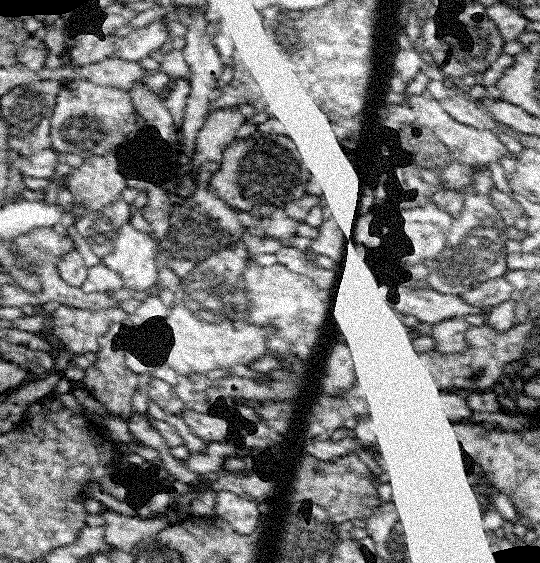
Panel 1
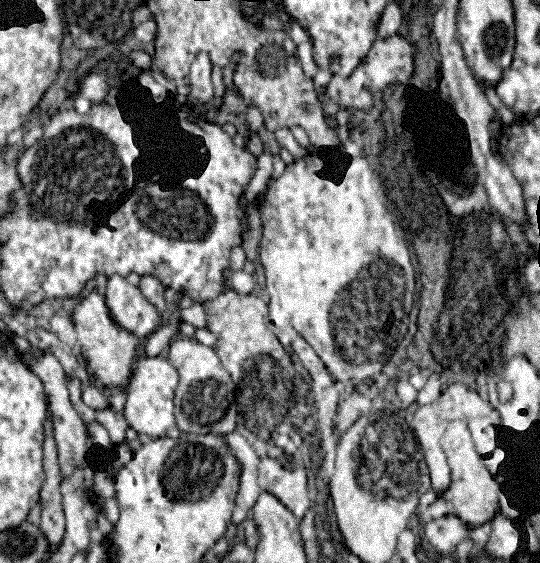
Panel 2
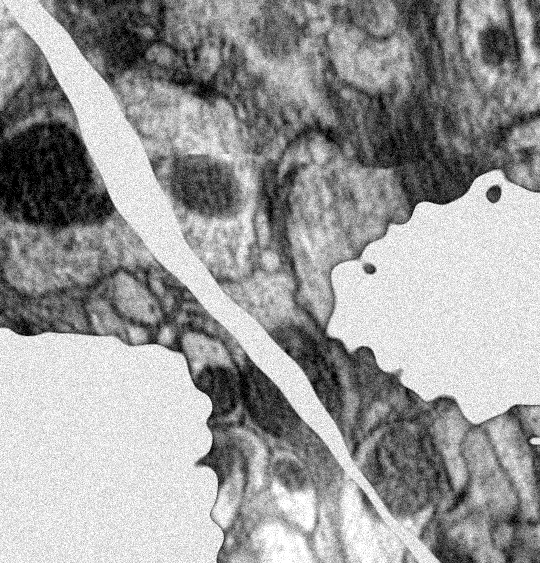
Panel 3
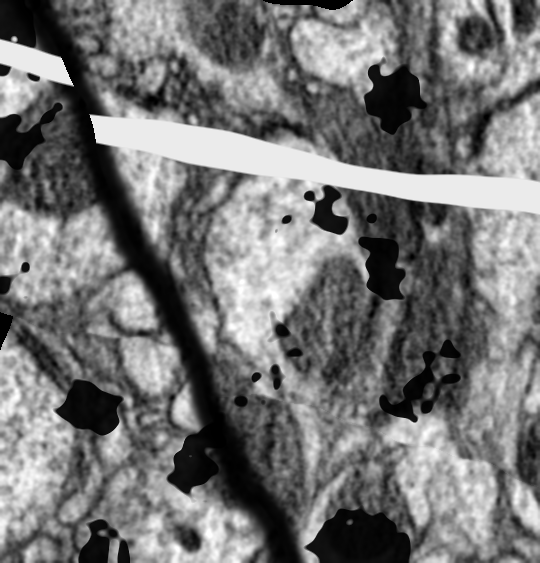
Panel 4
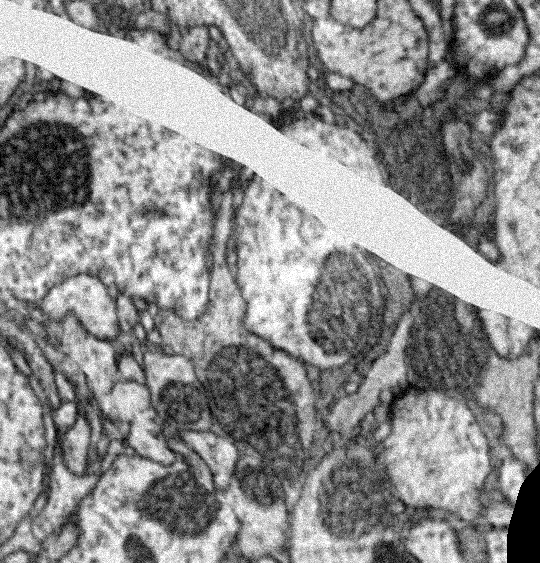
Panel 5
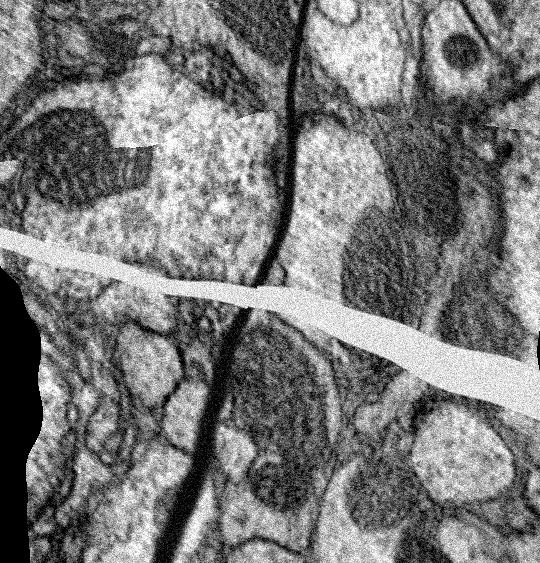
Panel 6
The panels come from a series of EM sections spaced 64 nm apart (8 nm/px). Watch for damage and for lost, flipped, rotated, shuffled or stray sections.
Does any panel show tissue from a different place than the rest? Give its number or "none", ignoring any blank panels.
1

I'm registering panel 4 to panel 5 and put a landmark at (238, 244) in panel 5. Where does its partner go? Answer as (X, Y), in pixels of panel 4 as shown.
(207, 262)

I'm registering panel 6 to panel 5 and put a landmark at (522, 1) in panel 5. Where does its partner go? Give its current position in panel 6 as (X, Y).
(484, 31)

